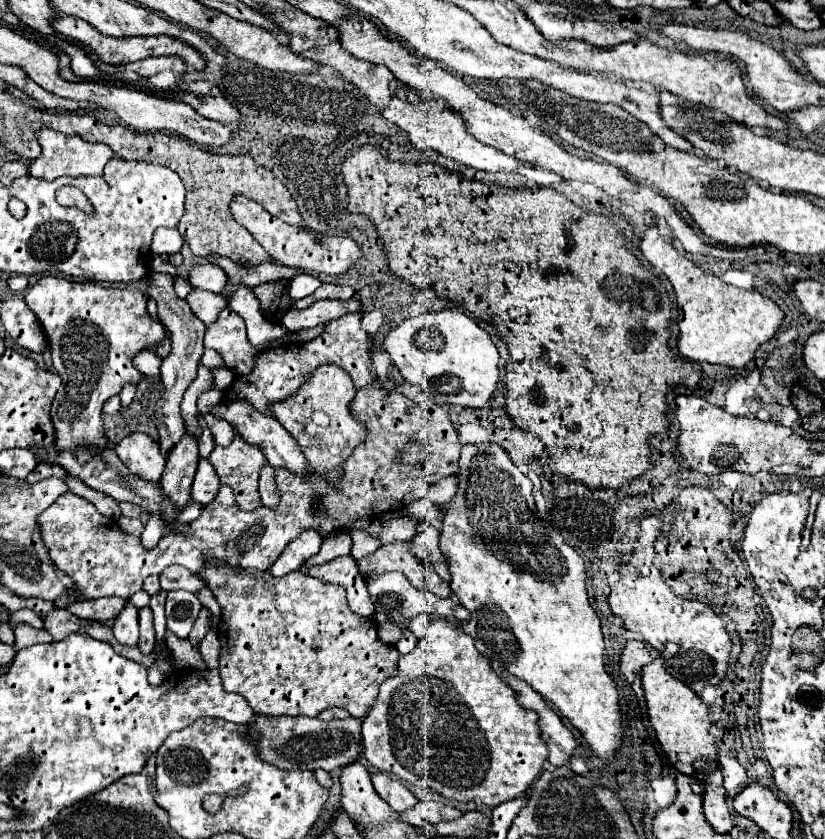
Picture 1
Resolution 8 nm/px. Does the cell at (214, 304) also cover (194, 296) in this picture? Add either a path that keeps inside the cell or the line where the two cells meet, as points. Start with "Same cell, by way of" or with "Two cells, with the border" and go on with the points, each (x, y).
Same cell, by way of (204, 299)

